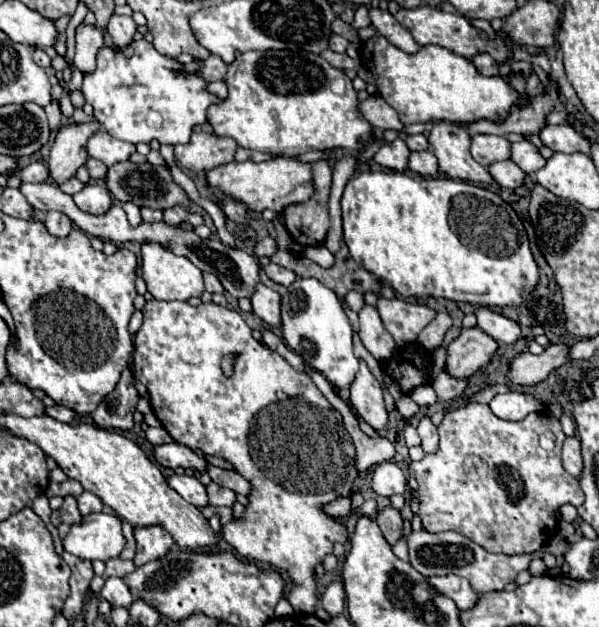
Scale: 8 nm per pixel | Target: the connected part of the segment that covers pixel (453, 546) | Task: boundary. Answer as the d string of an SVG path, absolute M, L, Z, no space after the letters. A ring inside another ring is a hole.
M419 530L419 532L411 532L411 536L407 538L409 544L409 562L411 566L421 572L423 576L443 576L443 574L457 574L469 580L471 588L477 594L483 592L491 592L491 590L503 590L509 582L515 580L515 576L523 570L529 568L531 560L535 558L543 558L543 554L555 554L555 556L563 556L569 548L571 542L567 542L563 536L555 536L553 540L549 540L549 544L545 544L545 548L539 548L537 552L529 552L529 554L517 554L517 556L509 556L509 554L491 554L485 548L481 548L479 544L475 544L473 540L467 540L465 536L457 534L457 532L439 532L439 534L431 534L427 530Z

